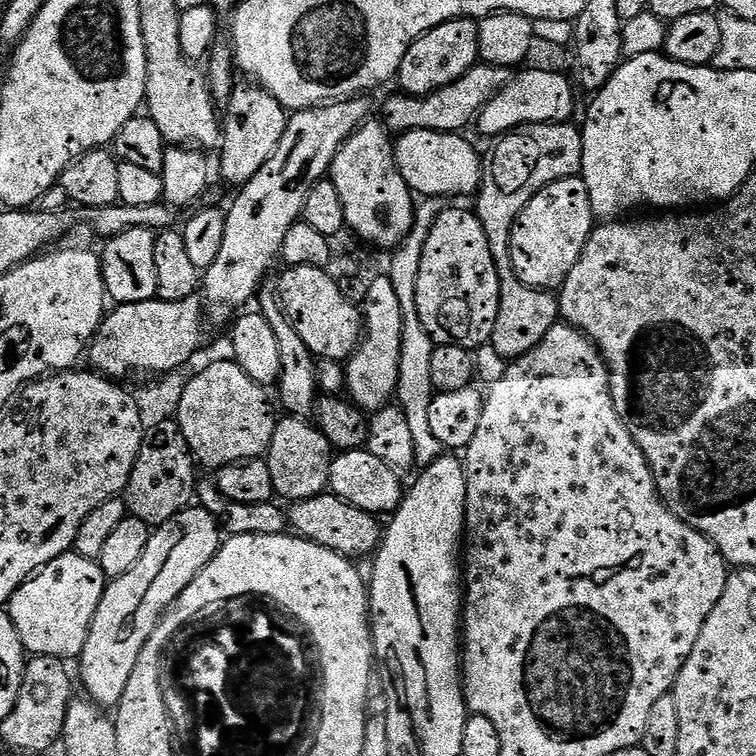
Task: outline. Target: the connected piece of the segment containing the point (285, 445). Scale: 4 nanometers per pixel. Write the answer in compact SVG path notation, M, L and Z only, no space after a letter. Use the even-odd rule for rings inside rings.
M285 415L274 430L266 459L270 466L272 491L281 501L295 502L325 495L334 449L315 423L299 416Z

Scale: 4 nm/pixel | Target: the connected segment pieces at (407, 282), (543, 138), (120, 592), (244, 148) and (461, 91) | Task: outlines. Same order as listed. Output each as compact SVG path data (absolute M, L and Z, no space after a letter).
M417 218L412 223L410 234L404 239L392 254L392 264L388 270L388 277L394 292L398 297L399 305L403 316L403 342L402 354L399 358L399 376L396 383L395 401L408 422L409 429L414 443L415 458L414 463L419 469L429 468L440 456L445 455L446 449L442 446L438 438L431 433L429 422L430 402L435 396L433 378L430 377L431 359L435 341L429 335L425 327L422 326L420 315L417 310L417 280L418 271L421 265L422 250L425 249L426 239L429 238L430 230L433 229L433 219Z
M575 123L529 124L506 136L499 137L492 161L487 161L482 172L480 191L475 197L474 211L486 230L486 242L490 242L490 254L496 259L500 279L500 305L494 322L490 343L498 354L511 362L525 356L558 322L560 305L551 291L531 288L514 274L510 238L512 227L525 206L546 186L556 180L580 176L584 138Z
M189 506L185 508L183 512L178 513L173 520L168 520L164 524L159 525L159 527L157 527L155 531L149 535L146 550L142 554L142 558L138 558L138 562L134 566L134 570L130 570L126 574L115 577L115 579L113 579L111 583L105 587L104 593L102 594L102 602L98 602L98 610L94 614L94 622L90 626L90 634L86 638L86 646L78 658L78 664L80 664L80 676L78 672L79 683L80 680L84 683L84 688L88 691L85 693L87 693L95 704L100 705L100 707L105 710L112 710L120 703L122 694L126 694L126 682L130 682L130 674L134 674L134 662L138 662L138 654L142 654L142 646L146 646L148 644L148 639L154 634L156 625L160 622L160 617L163 616L173 604L175 604L177 598L179 598L182 594L182 590L186 590L186 586L190 586L190 582L194 579L194 577L198 575L213 558L215 558L216 552L220 549L221 543L222 529L220 525L217 524L214 517L212 517L205 508Z
M255 82L237 83L222 112L222 143L220 152L220 176L228 184L243 186L266 166L268 159L278 150L282 134L286 134L289 113L280 105L278 98Z
M478 62L469 72L462 74L460 80L428 96L395 94L396 96L390 97L384 104L383 123L392 134L403 134L410 130L463 133L464 127L475 121L486 102L490 102L498 90L505 88L513 75L513 69L494 68L490 64Z

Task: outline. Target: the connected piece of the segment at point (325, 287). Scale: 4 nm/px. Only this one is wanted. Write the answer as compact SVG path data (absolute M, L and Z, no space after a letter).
M314 266L285 267L284 277L278 283L278 299L288 315L288 321L298 330L302 342L321 360L347 361L360 347L362 339L362 312L342 294L337 281L328 277L323 268Z

